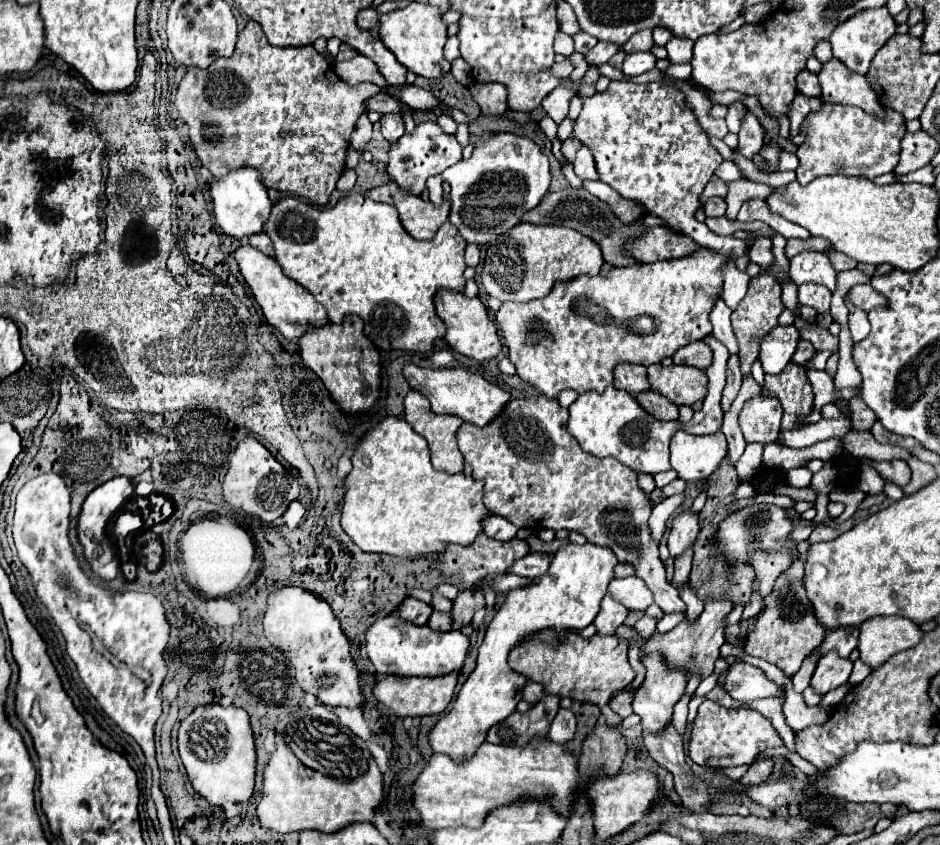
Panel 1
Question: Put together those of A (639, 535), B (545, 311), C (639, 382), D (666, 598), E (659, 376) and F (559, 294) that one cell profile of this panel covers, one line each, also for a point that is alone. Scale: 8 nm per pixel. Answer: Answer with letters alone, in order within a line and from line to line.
A D
B F
C
E

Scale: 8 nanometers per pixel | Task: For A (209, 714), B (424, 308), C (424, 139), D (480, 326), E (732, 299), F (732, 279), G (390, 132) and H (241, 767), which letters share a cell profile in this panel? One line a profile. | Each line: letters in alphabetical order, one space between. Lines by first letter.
A H
B
C
D
E F
G

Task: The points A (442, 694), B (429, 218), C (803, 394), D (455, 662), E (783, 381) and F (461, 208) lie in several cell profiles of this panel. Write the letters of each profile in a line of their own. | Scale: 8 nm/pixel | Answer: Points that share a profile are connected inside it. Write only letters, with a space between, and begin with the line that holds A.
A
B
C E
D
F

